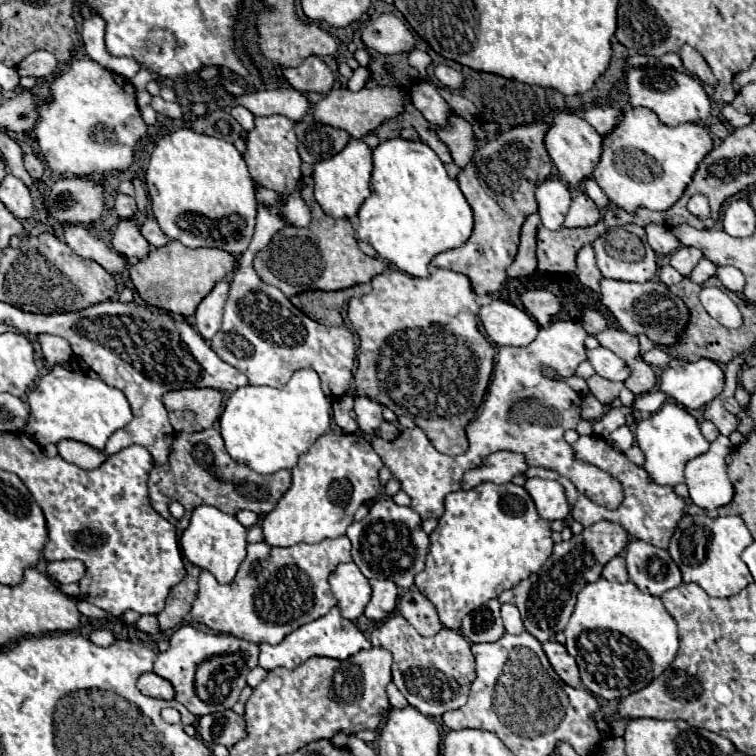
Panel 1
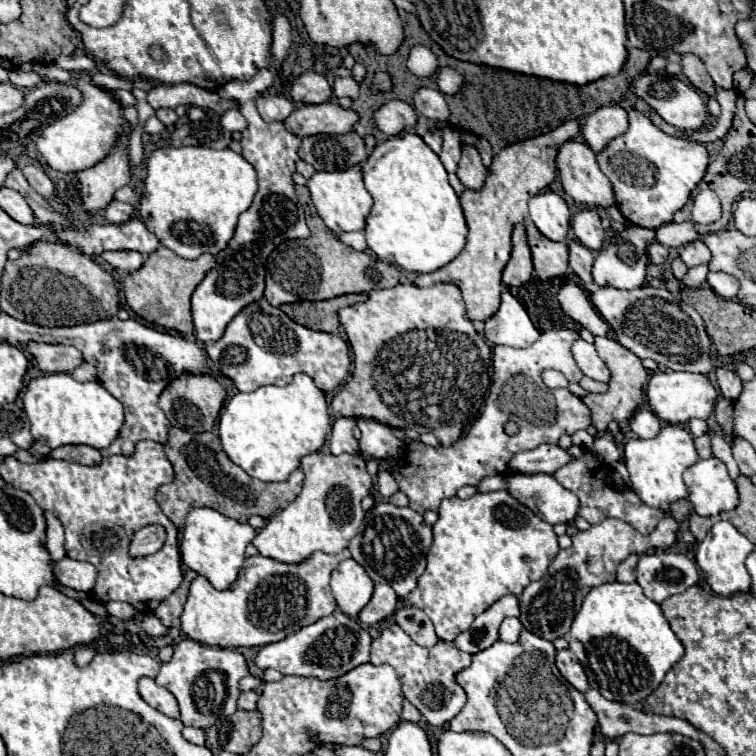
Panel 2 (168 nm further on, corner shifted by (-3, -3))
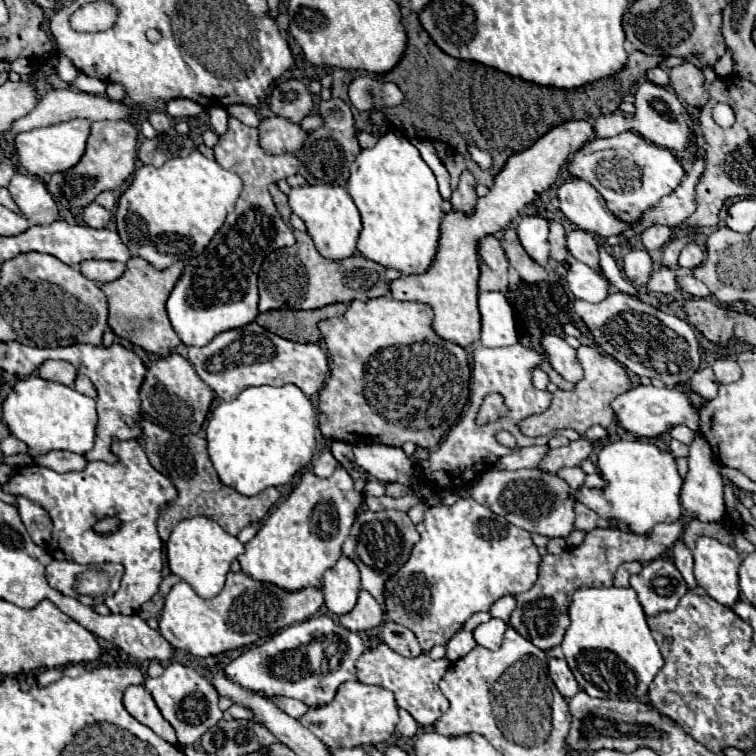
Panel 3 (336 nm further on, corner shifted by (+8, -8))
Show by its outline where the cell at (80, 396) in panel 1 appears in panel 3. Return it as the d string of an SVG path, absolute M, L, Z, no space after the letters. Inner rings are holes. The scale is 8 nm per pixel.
M38 375L16 381L8 397L2 401L2 421L6 421L8 431L30 447L30 455L44 455L54 449L88 453L96 437L96 401L66 387L62 383L46 381Z

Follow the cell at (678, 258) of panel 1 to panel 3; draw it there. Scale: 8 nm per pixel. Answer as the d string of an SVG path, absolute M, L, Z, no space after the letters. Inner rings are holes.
M690 243L690 245L686 245L682 249L680 259L678 259L678 265L692 269L692 267L698 267L702 261L704 261L704 251L696 243Z

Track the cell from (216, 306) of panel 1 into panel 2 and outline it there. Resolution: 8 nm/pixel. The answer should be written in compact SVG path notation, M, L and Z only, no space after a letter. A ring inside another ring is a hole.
M285 16L275 18L273 28L273 44L271 44L271 62L267 68L259 70L253 80L229 80L223 84L217 92L223 98L235 98L239 102L241 114L247 118L249 126L243 130L243 158L257 170L259 176L259 190L253 198L253 204L247 212L239 216L239 226L235 230L233 240L229 246L219 252L217 266L203 278L203 282L197 286L197 290L191 296L191 310L193 310L193 322L195 322L195 336L201 342L215 342L223 336L227 324L231 318L241 312L243 306L251 304L253 300L263 298L265 288L265 262L267 256L279 242L289 238L307 238L309 228L305 224L303 206L297 200L295 194L295 160L297 148L301 146L301 138L291 134L283 122L263 122L255 108L255 98L261 90L269 90L281 70L283 60L287 58L291 46L291 24Z

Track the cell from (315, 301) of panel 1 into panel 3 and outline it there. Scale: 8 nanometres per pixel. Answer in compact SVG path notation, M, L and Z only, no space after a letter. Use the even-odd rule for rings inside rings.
M334 303L314 311L292 311L292 309L266 311L266 313L258 313L256 323L260 323L264 329L288 341L318 343L320 341L320 331L316 327L318 321L328 317L340 317L344 315L344 311L346 311L344 303Z

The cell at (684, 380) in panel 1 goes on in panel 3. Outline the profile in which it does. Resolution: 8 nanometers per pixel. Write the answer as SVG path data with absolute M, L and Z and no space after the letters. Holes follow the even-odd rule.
M654 385L632 387L630 391L618 395L612 401L612 413L614 413L616 425L634 437L654 439L680 423L688 425L692 431L698 431L698 411L690 405L690 399L686 393L680 393L676 389L666 389L666 387L658 389Z

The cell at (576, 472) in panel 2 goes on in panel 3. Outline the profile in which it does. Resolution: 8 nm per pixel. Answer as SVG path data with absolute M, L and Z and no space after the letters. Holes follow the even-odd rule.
M576 503L574 507L576 511L576 529L584 529L584 531L592 531L596 527L610 527L614 523L598 517L594 511L590 511L588 507L584 507L582 503Z

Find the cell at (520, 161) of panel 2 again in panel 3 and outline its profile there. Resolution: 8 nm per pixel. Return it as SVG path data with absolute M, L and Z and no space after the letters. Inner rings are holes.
M566 121L556 125L552 131L542 135L532 147L516 153L508 159L504 169L496 175L490 193L476 203L474 215L464 215L450 211L444 215L440 225L440 247L436 249L436 259L432 267L420 275L402 275L390 283L392 297L398 301L416 301L430 305L434 319L432 329L444 341L468 347L480 339L480 313L478 313L478 241L488 233L498 233L506 229L512 219L544 193L558 177L560 167L566 163L568 155L584 147L584 143L596 137L590 121Z

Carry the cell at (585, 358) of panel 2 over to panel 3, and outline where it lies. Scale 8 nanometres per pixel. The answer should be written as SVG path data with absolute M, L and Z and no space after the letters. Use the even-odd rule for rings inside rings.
M542 335L540 339L544 353L548 355L548 363L552 369L562 375L566 381L580 381L582 379L582 367L578 365L576 359L576 349L572 349L562 337L558 335Z

